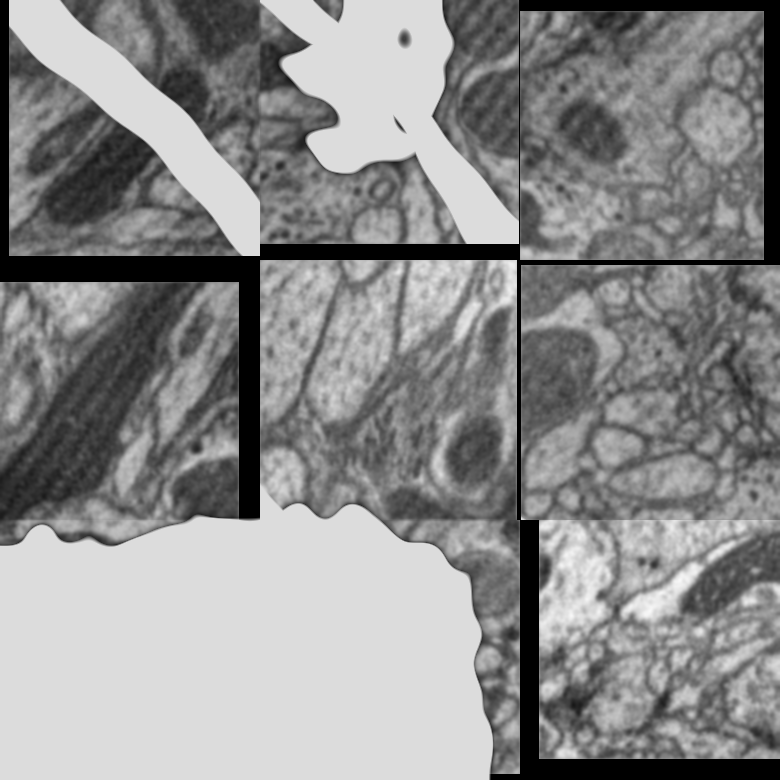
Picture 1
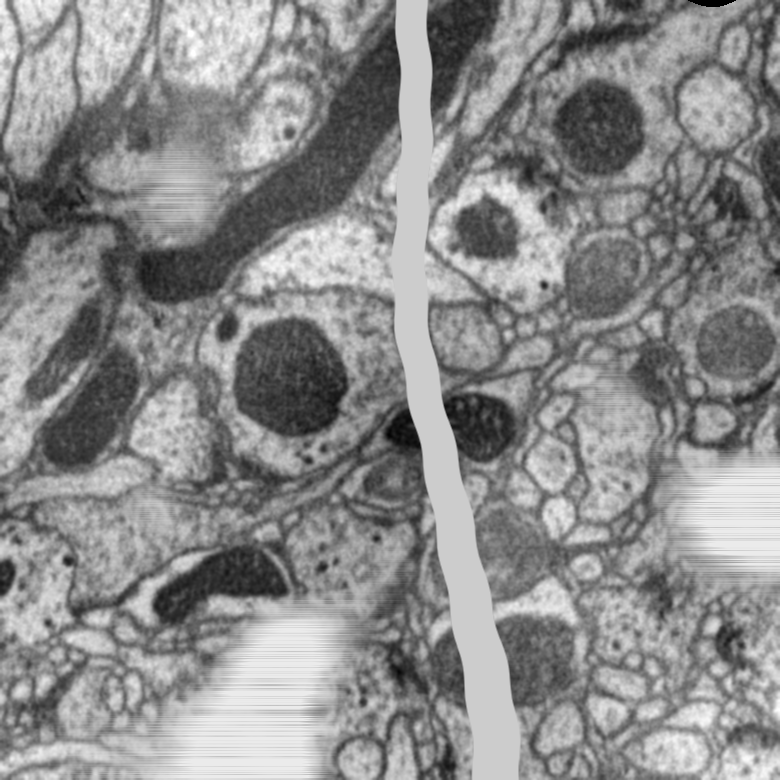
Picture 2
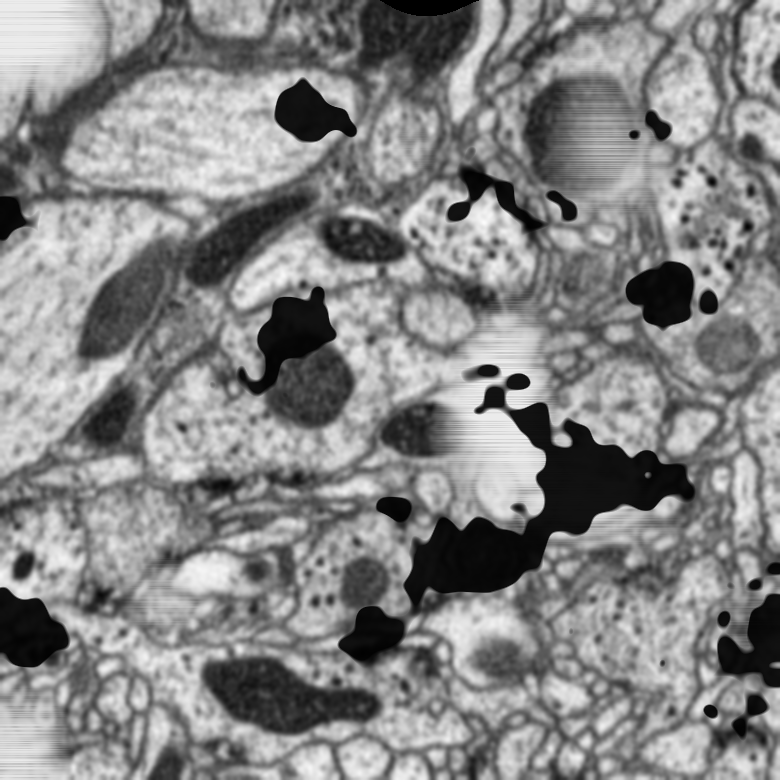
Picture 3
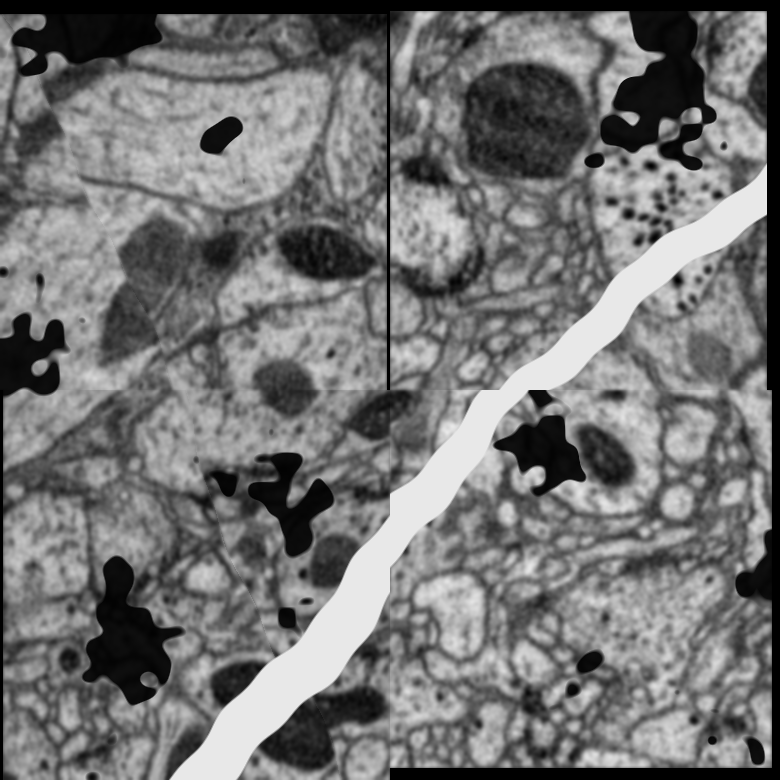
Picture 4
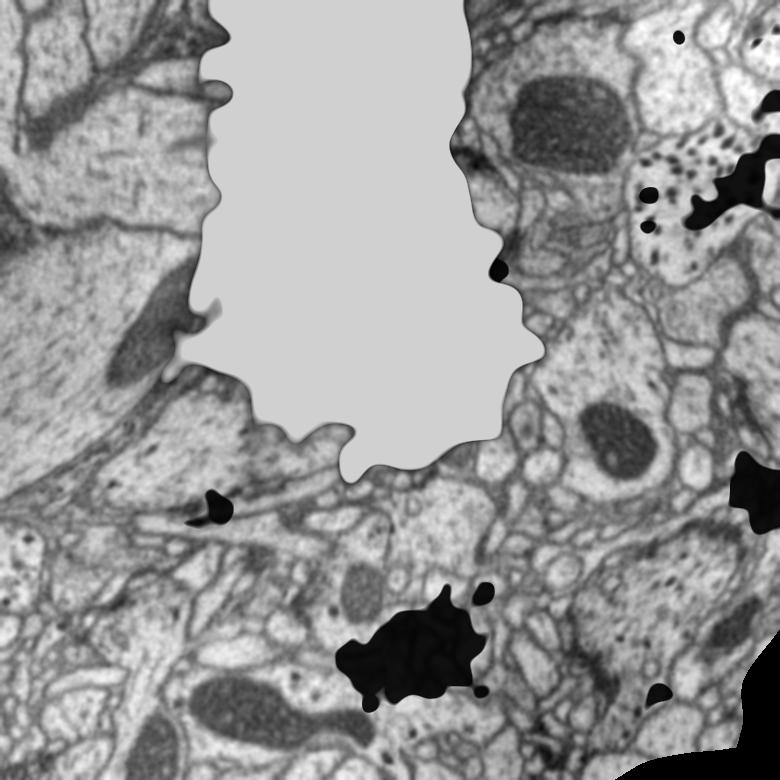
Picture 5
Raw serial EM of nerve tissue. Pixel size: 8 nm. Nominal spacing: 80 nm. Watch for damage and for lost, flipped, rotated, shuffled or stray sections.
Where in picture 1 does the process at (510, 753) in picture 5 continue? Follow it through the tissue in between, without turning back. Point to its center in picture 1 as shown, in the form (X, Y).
(550, 465)

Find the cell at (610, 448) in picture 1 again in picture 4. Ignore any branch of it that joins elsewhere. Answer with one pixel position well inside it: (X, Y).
(532, 663)

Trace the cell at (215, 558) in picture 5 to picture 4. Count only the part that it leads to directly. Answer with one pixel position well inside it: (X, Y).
(209, 576)

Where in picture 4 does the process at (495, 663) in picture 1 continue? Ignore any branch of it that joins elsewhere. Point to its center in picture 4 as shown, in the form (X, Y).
(686, 444)

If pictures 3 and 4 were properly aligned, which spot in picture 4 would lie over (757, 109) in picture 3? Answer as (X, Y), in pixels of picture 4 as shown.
(731, 115)

